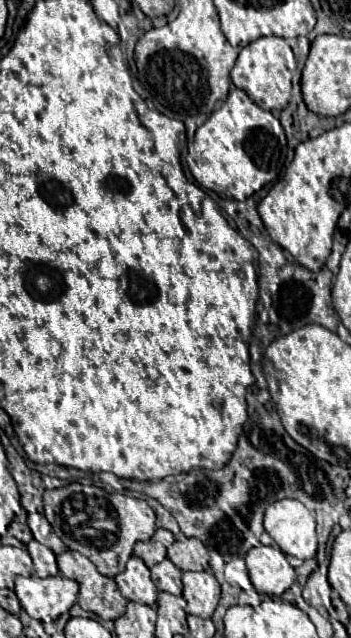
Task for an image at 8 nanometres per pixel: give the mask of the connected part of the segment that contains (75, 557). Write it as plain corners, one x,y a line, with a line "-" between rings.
64,551
56,557
60,575
76,579
80,585
78,605
102,619
118,619
124,615
126,599
120,595
112,577
100,575
94,563
76,551

